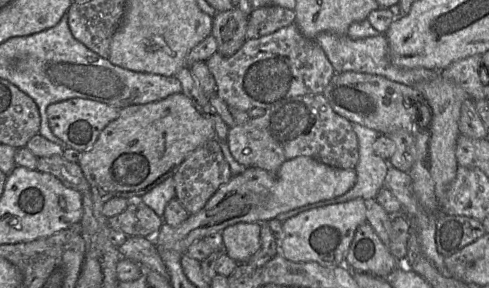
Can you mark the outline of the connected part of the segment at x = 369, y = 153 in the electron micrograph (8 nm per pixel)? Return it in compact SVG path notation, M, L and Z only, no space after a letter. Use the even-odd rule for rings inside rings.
M357 123L353 124L353 129L357 135L359 149L359 160L355 167L357 175L355 185L339 197L308 204L279 214L276 217L279 221L284 222L306 210L347 202L355 198L363 198L367 202L375 200L379 190L384 187L390 165L386 159L374 151L374 143L380 135L376 130Z

